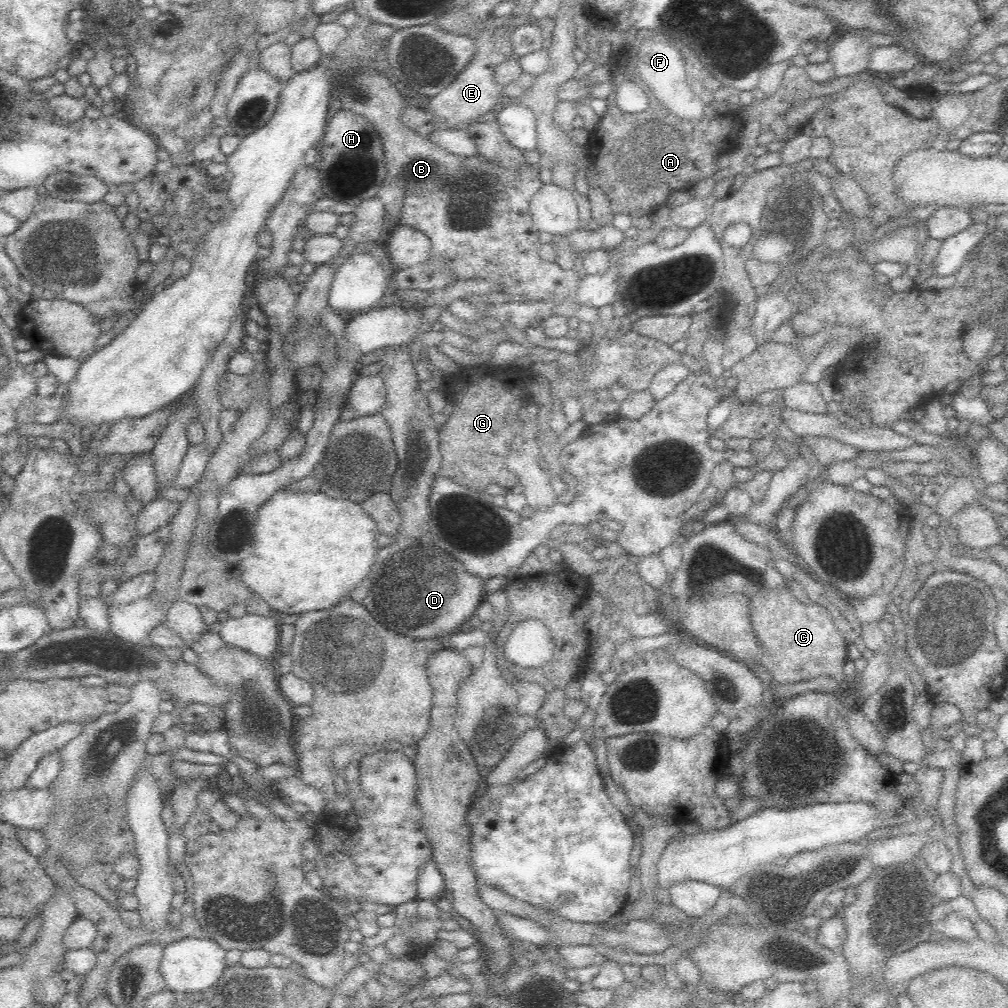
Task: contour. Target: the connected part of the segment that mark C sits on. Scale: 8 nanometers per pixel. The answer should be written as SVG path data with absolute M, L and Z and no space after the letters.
M789 587L762 589L749 599L751 627L761 646L759 664L766 668L772 684L796 683L813 678L830 678L846 690L849 683L842 673L846 664L847 643L840 636L832 618L832 608L822 608L819 602L802 604L792 595Z

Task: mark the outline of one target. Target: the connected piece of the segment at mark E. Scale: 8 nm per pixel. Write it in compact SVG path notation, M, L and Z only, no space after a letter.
M458 6L452 12L442 14L435 21L436 26L443 31L468 35L476 43L476 54L466 64L466 68L452 80L453 82L447 88L430 98L428 104L426 104L430 108L430 112L436 116L440 128L444 128L444 124L448 124L446 129L457 129L460 128L460 124L471 124L474 118L486 114L489 110L496 110L498 108L496 104L502 102L500 96L503 94L503 88L495 81L495 68L501 62L504 62L508 56L512 56L510 32L504 32L502 36L499 36L497 28L493 30L477 29L475 24L484 22L487 18L470 18L467 12L463 10L464 7Z

